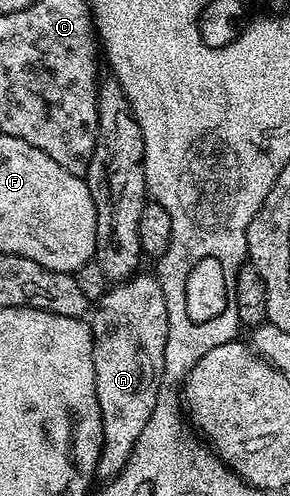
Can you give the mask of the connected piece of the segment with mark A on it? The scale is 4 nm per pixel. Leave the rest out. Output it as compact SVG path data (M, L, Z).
M141 271L106 289L99 304L91 313L92 341L91 360L95 363L95 395L99 399L99 411L103 419L103 435L99 439L95 473L98 478L112 479L127 463L139 435L143 435L143 427L147 427L147 419L151 419L151 411L155 411L157 396L163 388L167 347L167 299L163 299L163 287L156 276L149 274L148 277Z

